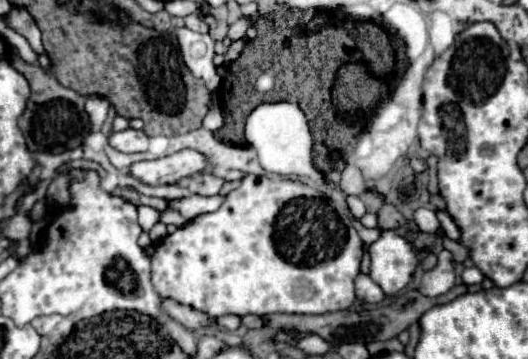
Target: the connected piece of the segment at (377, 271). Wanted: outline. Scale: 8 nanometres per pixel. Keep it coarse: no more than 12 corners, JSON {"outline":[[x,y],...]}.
{"outline":[[397,230],[369,246],[371,278],[387,296],[403,290],[419,264]]}

